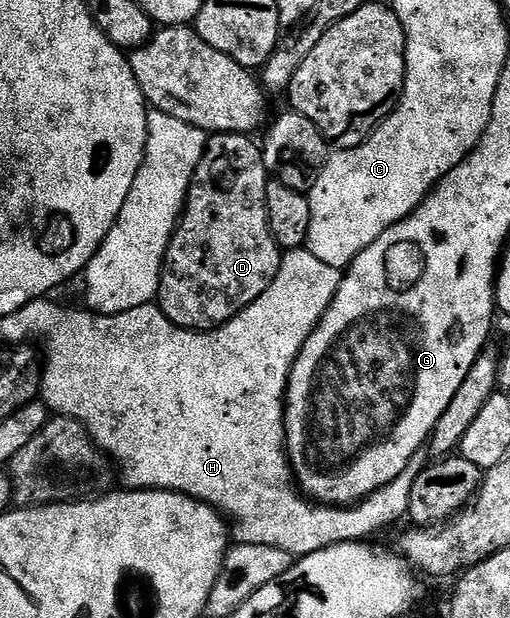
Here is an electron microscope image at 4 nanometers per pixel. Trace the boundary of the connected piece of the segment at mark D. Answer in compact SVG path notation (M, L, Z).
M242 133L215 134L204 148L188 189L184 213L180 216L180 224L164 256L158 294L162 312L183 329L207 331L225 325L246 307L250 307L250 303L257 301L262 291L274 283L274 275L278 275L282 250L270 231L266 207L266 187L270 174L264 165L261 146L257 142L255 145L252 140L251 136Z

